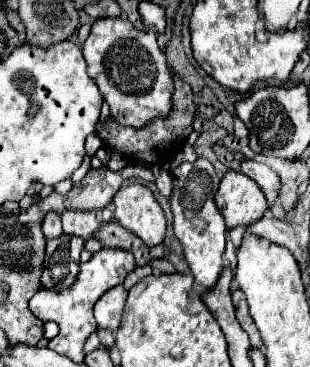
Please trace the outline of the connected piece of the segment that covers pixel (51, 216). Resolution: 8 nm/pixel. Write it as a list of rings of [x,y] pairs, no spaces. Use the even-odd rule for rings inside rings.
[[[49,211],[43,219],[43,233],[45,237],[57,237],[63,233],[61,229],[61,215],[55,213],[55,211]]]

